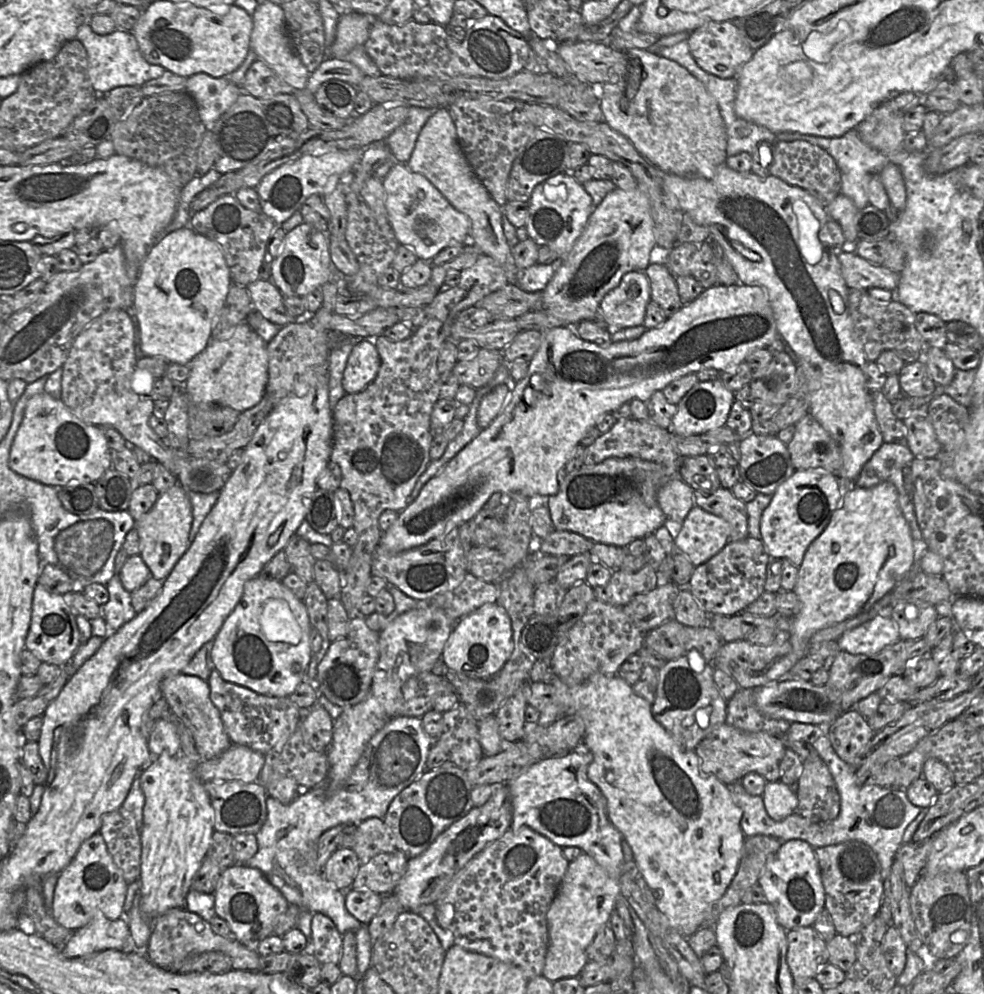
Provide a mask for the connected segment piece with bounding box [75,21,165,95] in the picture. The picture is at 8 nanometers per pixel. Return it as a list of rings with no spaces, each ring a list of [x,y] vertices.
[[[88,21],[82,23],[75,39],[86,49],[88,56],[88,76],[96,93],[103,95],[121,86],[141,86],[145,82],[160,77],[165,68],[148,63],[143,57],[136,38],[130,31],[115,29],[107,35],[95,33]]]

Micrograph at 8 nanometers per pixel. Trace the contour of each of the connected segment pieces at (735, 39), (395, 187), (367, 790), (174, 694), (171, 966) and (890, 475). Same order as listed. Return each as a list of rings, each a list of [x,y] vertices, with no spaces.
[[[731,21],[708,22],[690,33],[688,45],[697,65],[719,78],[734,78],[740,68],[749,62],[754,51],[744,41],[740,31]]]
[[[395,163],[382,179],[388,221],[400,242],[422,260],[432,260],[442,249],[470,242],[470,220],[458,211],[423,175],[411,171],[405,163]]]
[[[396,716],[369,740],[352,773],[343,783],[324,781],[312,789],[300,787],[299,796],[290,804],[283,804],[268,796],[266,799],[267,819],[255,834],[258,851],[243,865],[259,869],[266,879],[283,894],[289,904],[295,904],[303,910],[325,914],[331,918],[341,934],[348,931],[356,933],[364,924],[357,920],[345,906],[345,896],[354,888],[350,886],[339,889],[324,876],[324,871],[309,874],[300,871],[300,867],[307,861],[308,853],[311,852],[314,844],[328,829],[337,825],[359,825],[368,818],[383,819],[391,801],[427,770],[428,754],[433,743],[434,739],[424,731],[420,717]]]
[[[182,672],[171,674],[161,681],[160,696],[167,701],[170,710],[193,734],[201,761],[218,757],[232,745],[225,731],[220,712],[211,701],[208,681],[197,676],[185,675]]]
[[[172,908],[154,921],[146,956],[159,968],[178,972],[189,956],[207,951],[224,951],[225,946],[232,941],[236,939],[215,934],[209,921],[198,914],[185,908]]]
[[[884,442],[865,463],[854,485],[869,488],[884,481],[893,483],[897,488],[899,505],[911,529],[912,538],[921,541],[923,536],[909,493],[909,468],[914,458],[906,444]]]

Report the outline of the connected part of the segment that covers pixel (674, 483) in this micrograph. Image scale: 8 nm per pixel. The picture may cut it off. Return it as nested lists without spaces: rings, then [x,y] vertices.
[[[678,476],[668,480],[657,491],[657,503],[666,517],[664,526],[673,539],[689,511],[695,506],[693,494],[694,489]]]

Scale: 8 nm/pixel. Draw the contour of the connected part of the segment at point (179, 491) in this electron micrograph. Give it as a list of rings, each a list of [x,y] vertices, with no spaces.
[[[177,484],[159,494],[150,511],[135,523],[140,540],[139,555],[150,569],[152,578],[164,581],[187,551],[192,520],[192,507],[187,491]]]

